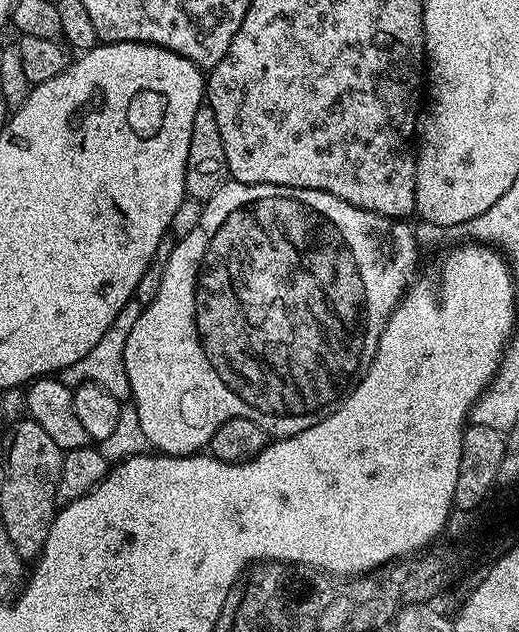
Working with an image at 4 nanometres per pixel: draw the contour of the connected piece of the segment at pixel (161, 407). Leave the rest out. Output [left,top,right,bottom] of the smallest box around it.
[123,181,419,455]

